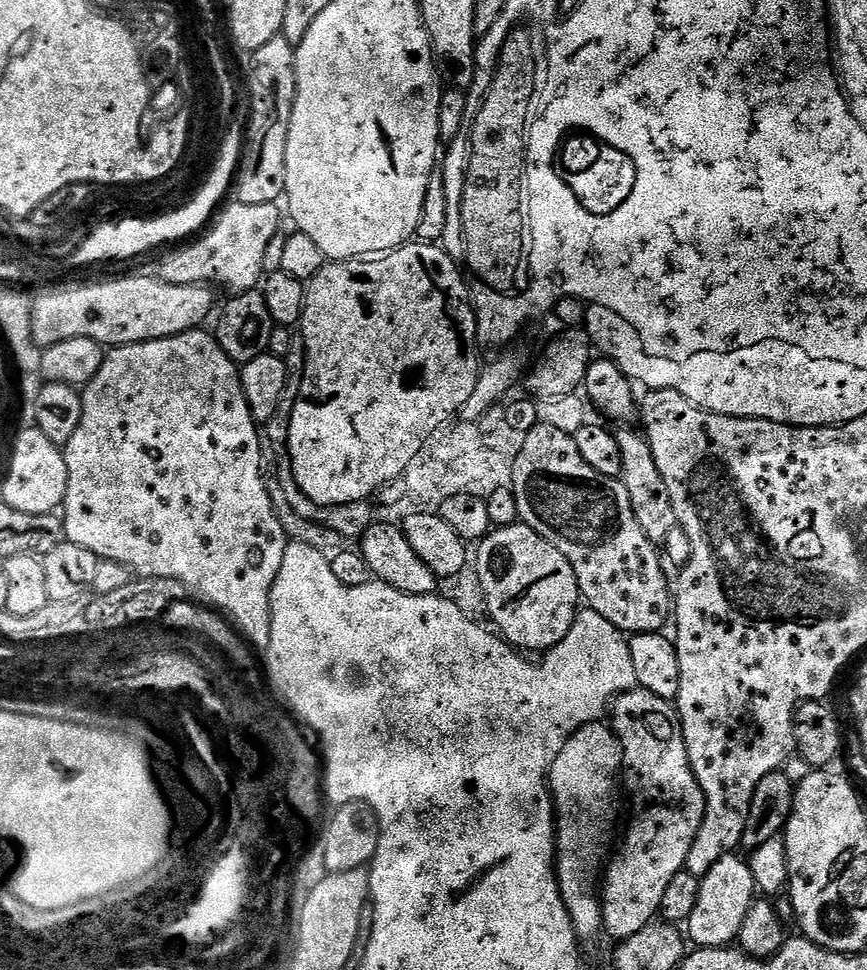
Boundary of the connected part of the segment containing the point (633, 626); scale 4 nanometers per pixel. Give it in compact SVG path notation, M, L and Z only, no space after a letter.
M544 423L536 424L534 430L525 432L520 453L516 455L516 461L512 467L511 489L518 502L520 520L526 526L530 526L530 530L534 530L539 536L546 538L546 542L550 542L550 546L554 546L570 562L570 566L578 578L581 597L586 601L587 607L593 608L598 614L602 614L602 618L606 618L606 622L610 622L625 634L659 633L667 620L669 623L670 580L669 577L664 575L664 567L660 564L660 553L657 545L648 540L646 534L642 534L642 526L638 526L638 518L634 518L634 506L630 506L630 494L626 490L623 479L615 476L599 476L590 466L586 466L582 454L578 454L575 435L563 433L562 430Z

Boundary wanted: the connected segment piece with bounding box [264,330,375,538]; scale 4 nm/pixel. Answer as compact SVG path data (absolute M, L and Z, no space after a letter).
M298 330L293 331L290 338L289 353L285 356L285 364L287 366L286 389L283 390L281 401L278 402L278 410L274 412L273 418L266 422L266 430L264 429L267 441L269 438L275 456L274 464L276 466L278 488L287 506L300 519L306 522L314 521L338 536L353 536L353 538L358 538L363 535L363 531L366 527L365 524L371 523L375 517L373 516L373 505L368 502L358 501L339 504L334 507L322 507L320 504L311 502L310 498L306 498L300 491L297 480L294 478L292 463L288 459L287 443L289 438L290 418L293 416L294 406L296 405L297 398L300 396L302 378L305 374L305 338Z

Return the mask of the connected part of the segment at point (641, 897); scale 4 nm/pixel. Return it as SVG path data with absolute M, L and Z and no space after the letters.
M637 686L615 697L610 704L610 716L611 712L610 727L618 738L622 753L622 784L628 787L628 796L632 799L632 821L624 836L624 849L611 857L602 876L602 928L613 936L613 941L619 942L628 940L638 934L638 930L653 923L667 886L675 875L685 871L690 850L704 827L704 795L692 772L684 735L674 719L674 708L669 701Z

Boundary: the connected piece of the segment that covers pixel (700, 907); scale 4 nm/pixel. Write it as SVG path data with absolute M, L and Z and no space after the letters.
M736 854L724 856L718 862L714 862L714 866L710 866L705 876L699 877L697 902L693 913L686 921L687 939L691 943L693 940L696 948L726 948L739 937L746 910L752 905L758 891L751 876L749 861L744 858L739 860L738 857Z

